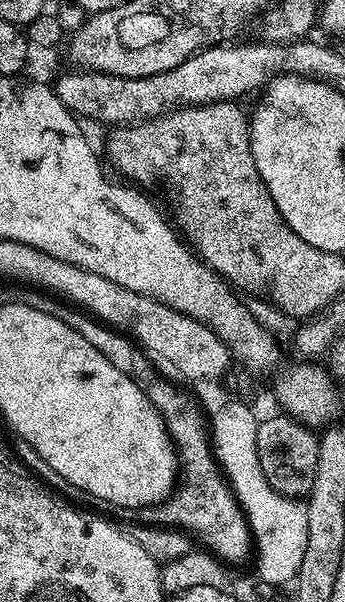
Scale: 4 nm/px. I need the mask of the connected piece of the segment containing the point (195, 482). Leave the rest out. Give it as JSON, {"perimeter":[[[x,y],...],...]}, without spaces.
{"perimeter":[[[146,360],[136,365],[133,377],[165,420],[165,428],[179,455],[179,472],[177,485],[167,501],[158,502],[156,506],[143,506],[139,510],[120,506],[117,510],[120,518],[118,521],[140,526],[170,526],[172,530],[182,530],[198,545],[200,542],[203,545],[200,547],[206,553],[231,568],[241,565],[246,558],[248,561],[253,554],[251,526],[235,499],[235,493],[231,491],[226,474],[223,473],[219,461],[215,459],[204,411],[190,393],[187,395],[183,391],[186,389],[180,388],[170,378],[163,377]]]}

